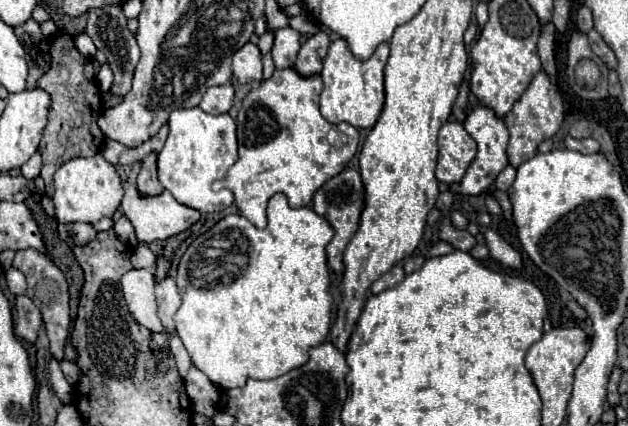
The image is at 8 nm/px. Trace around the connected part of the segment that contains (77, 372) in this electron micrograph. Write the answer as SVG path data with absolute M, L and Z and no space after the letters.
M62 360L62 362L60 362L60 366L62 366L62 372L64 372L66 380L70 382L70 386L76 386L76 384L80 382L80 378L84 376L84 372L82 372L82 370L76 366L76 362Z

